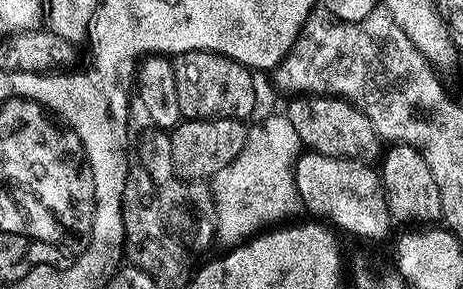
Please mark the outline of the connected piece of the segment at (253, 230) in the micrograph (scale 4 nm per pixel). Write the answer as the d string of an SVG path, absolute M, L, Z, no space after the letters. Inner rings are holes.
M286 114L271 115L246 130L243 149L211 179L216 207L216 240L225 247L240 245L261 230L290 220L301 204L293 166L302 144Z

